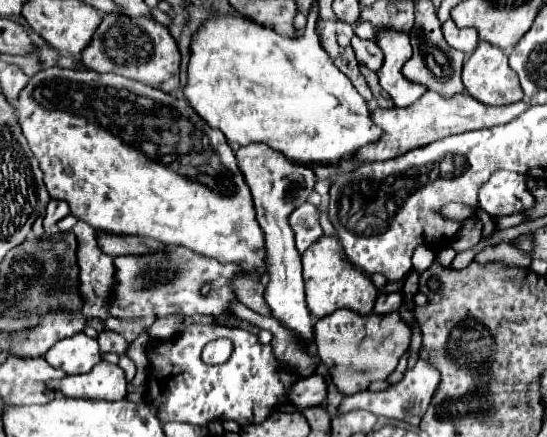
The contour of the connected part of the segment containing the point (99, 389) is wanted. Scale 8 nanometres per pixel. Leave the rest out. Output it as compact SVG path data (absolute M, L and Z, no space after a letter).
M102 360L92 368L92 372L48 382L48 388L72 398L88 398L90 394L98 394L104 400L120 400L126 396L126 376L120 366Z

